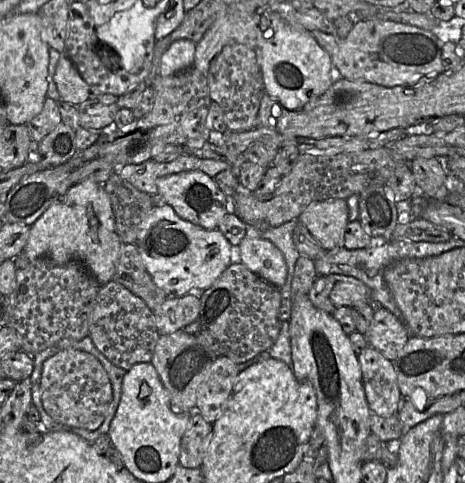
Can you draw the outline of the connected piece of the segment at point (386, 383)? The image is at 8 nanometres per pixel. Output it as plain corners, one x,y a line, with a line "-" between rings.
369,345
358,356
358,361
372,414
381,417
397,415
402,395
393,362

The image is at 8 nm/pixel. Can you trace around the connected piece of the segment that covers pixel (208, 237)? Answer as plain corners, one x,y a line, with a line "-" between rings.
169,205
155,206
138,227
136,246
153,282
169,296
199,294
235,261
235,248
219,230
206,230
180,218

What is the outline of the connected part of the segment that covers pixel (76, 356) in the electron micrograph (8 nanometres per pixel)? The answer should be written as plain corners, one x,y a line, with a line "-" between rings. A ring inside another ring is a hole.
64,349
45,360
40,389
43,407
55,421
88,431
102,425
113,397
109,376
99,360
77,349

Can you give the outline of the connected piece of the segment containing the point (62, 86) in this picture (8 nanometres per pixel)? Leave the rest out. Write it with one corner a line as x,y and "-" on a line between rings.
61,53
57,62
54,81
61,100
74,106
84,102
90,95
88,85
64,53

